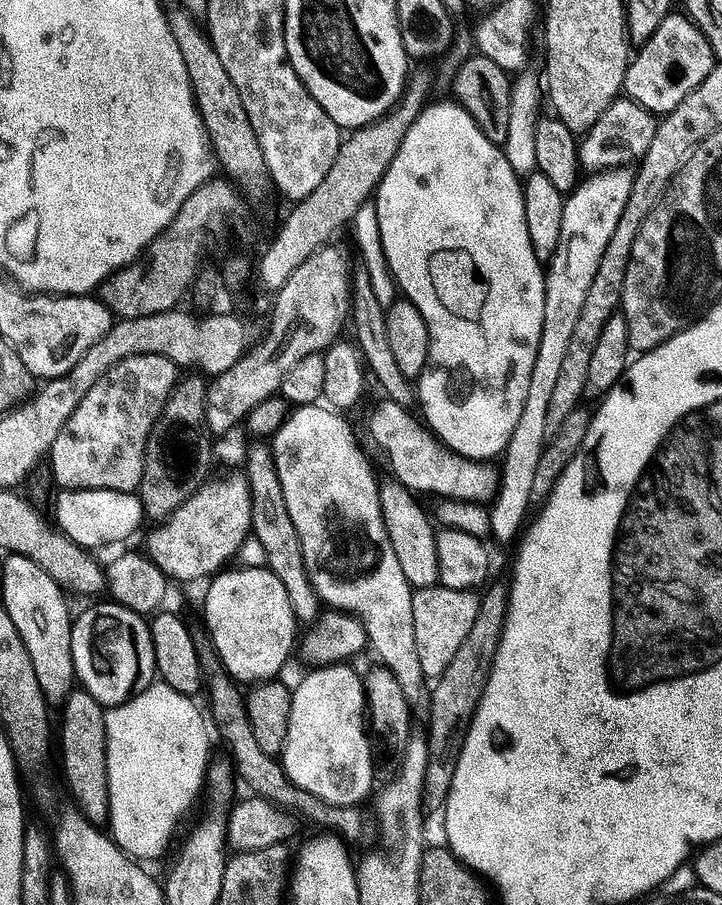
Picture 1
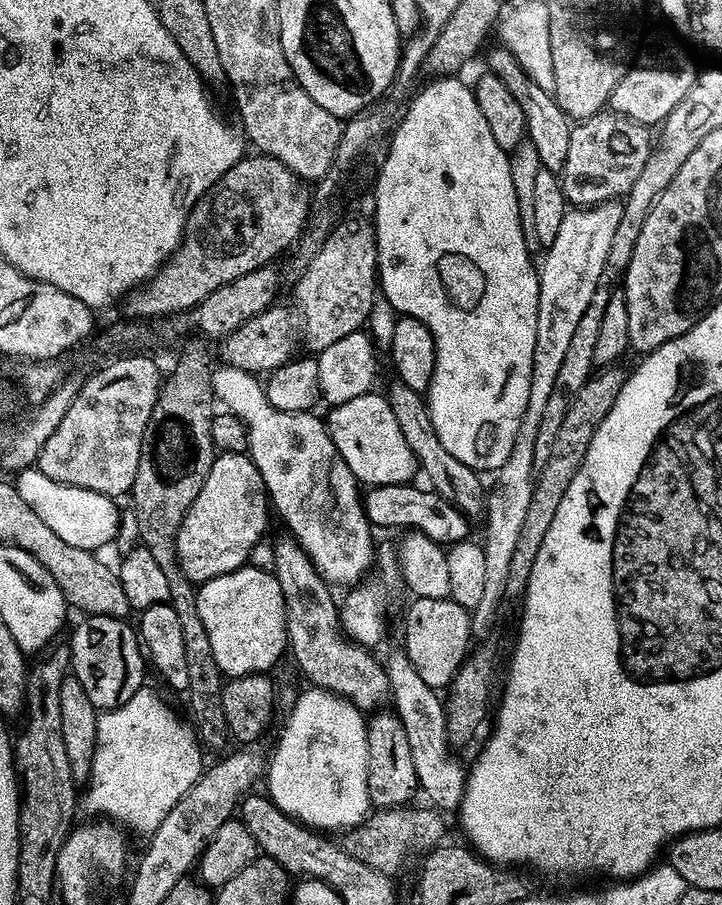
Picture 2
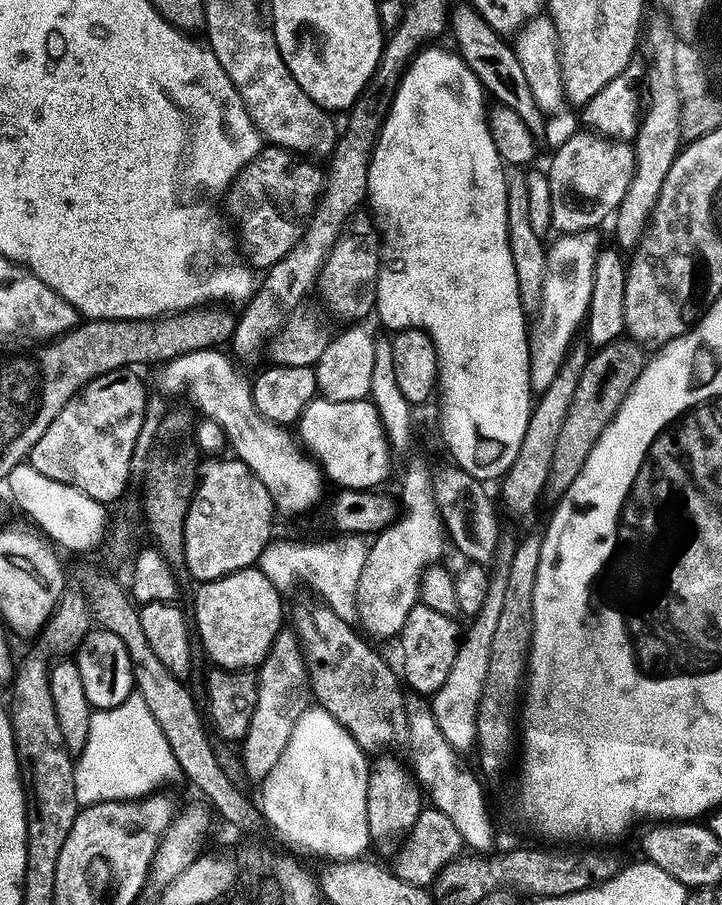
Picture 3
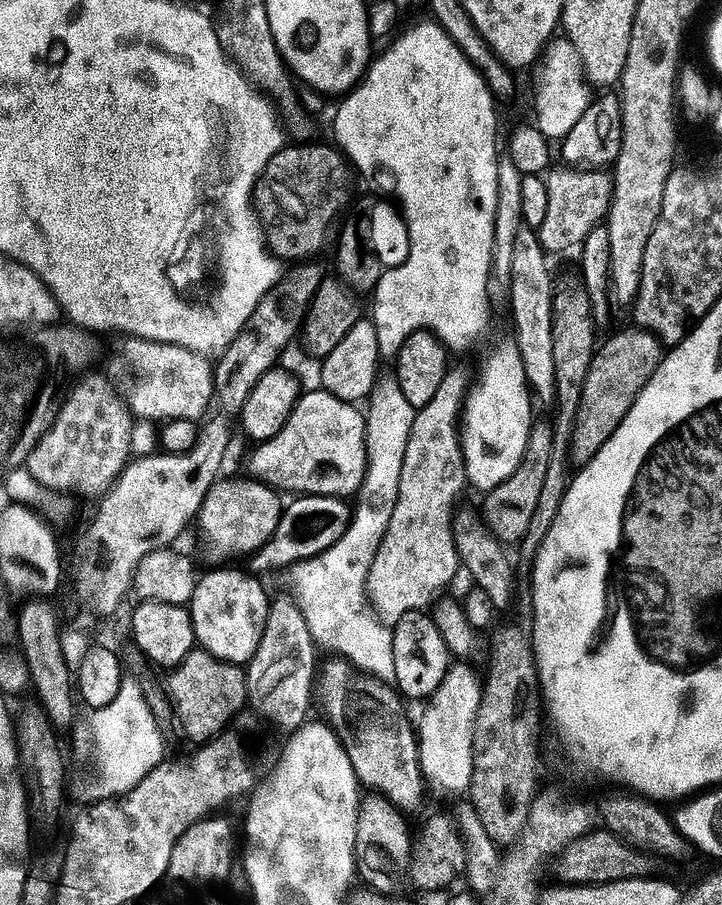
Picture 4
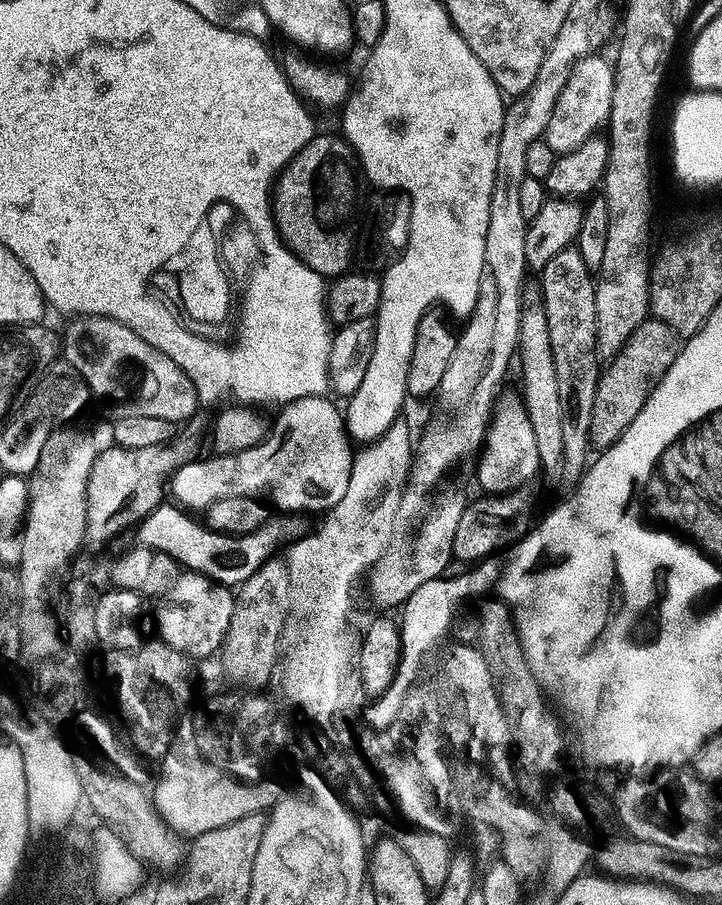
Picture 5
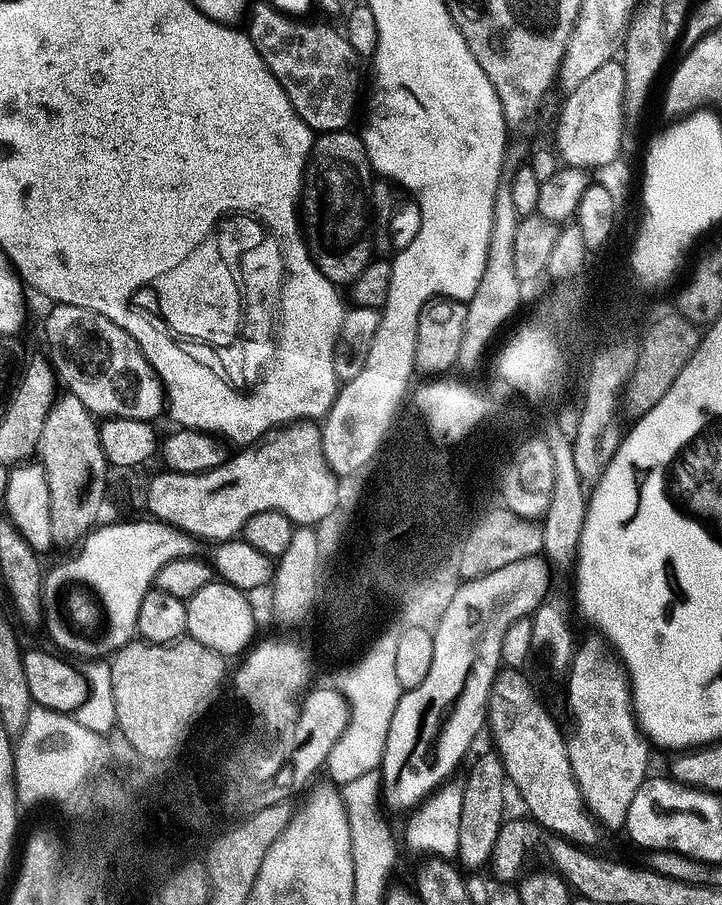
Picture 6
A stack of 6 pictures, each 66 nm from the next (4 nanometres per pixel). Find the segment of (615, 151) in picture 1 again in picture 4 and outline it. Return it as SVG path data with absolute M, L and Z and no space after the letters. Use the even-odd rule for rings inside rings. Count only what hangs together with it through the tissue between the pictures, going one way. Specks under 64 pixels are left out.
M556 166L547 173L550 207L546 222L538 229L541 246L548 254L574 253L584 245L591 232L607 221L612 205L612 178L604 170L577 170L571 166Z

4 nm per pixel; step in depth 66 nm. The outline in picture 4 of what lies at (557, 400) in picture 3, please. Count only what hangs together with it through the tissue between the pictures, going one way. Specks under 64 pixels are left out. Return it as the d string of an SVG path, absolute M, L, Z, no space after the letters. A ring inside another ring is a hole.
M537 423L530 434L528 445L526 446L526 454L522 458L518 470L514 470L512 477L502 486L498 486L483 497L483 523L491 535L492 532L496 535L493 537L500 544L504 546L510 546L510 544L513 544L513 546L519 545L528 531L530 522L533 521L533 515L537 512L537 505L541 499L541 491L545 486L546 474L549 473L550 460L554 454L555 444L556 433L553 425L551 423Z

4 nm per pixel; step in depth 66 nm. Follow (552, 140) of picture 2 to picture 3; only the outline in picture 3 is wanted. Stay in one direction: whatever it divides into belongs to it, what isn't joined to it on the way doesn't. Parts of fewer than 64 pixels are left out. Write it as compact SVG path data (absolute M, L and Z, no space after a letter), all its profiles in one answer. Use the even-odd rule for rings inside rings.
M455 3L449 13L449 29L456 38L458 54L466 62L471 72L479 78L485 91L497 99L496 102L503 108L514 110L525 119L526 126L537 138L544 137L546 132L547 115L538 106L530 83L517 58L515 47L505 38L497 34L492 27L476 12L471 3Z

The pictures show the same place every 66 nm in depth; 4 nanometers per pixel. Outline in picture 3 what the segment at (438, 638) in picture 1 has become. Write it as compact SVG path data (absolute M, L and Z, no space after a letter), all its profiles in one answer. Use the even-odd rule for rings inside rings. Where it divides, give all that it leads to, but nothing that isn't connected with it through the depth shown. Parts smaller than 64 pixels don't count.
M423 602L417 604L414 610L410 610L410 618L406 618L406 626L398 637L398 645L404 651L404 672L402 668L402 676L406 681L407 687L413 688L413 693L419 694L424 698L432 698L442 690L446 685L447 678L450 677L451 668L458 658L462 632L461 629L455 628L453 621L447 616L438 614L438 610L430 610L430 606L426 606Z

